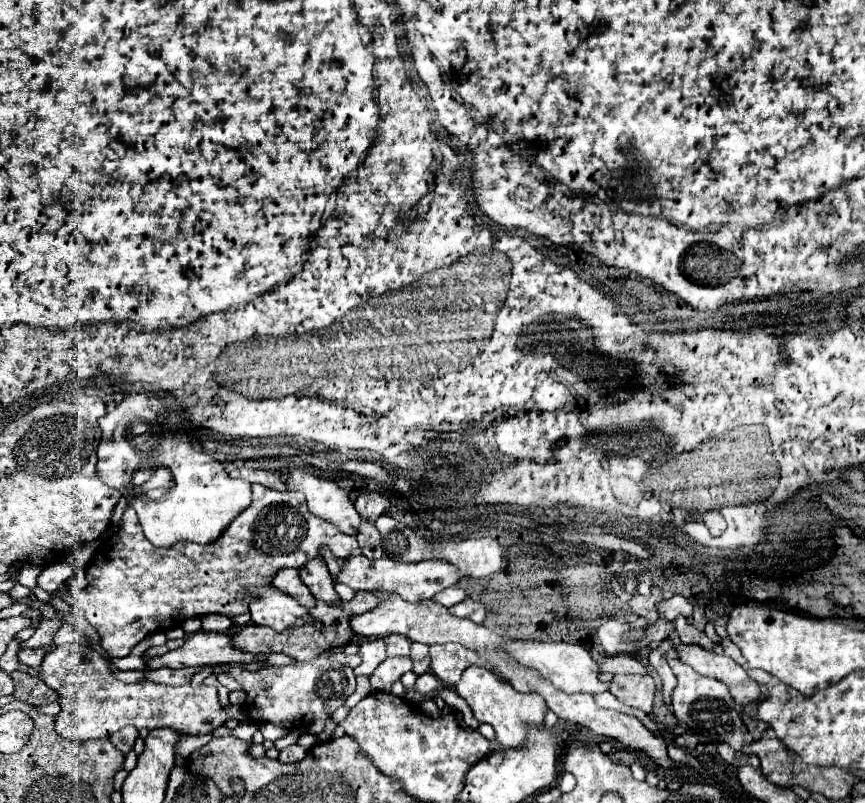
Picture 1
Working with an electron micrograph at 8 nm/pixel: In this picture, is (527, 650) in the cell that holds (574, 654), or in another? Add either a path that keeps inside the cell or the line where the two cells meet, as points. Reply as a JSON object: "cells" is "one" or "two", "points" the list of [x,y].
{"cells":"one","points":[[551,653]]}

